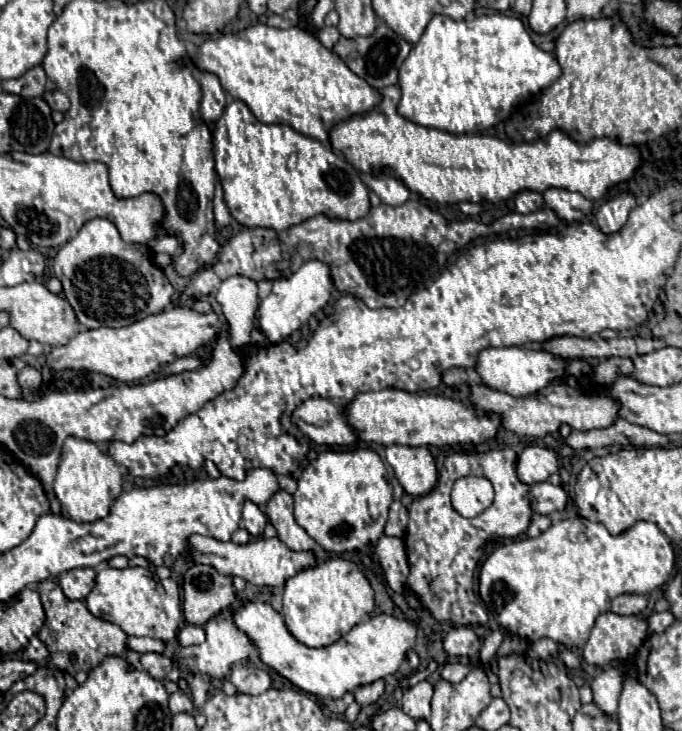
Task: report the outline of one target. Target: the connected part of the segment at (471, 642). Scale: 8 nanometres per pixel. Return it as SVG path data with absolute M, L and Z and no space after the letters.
M454 627L444 639L444 649L448 655L474 657L480 651L480 639L470 627Z

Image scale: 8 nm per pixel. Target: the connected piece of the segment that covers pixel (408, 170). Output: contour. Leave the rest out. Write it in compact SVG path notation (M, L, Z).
M398 85L386 87L382 95L380 107L364 117L350 117L350 121L332 129L332 147L358 171L388 169L394 177L402 179L410 191L438 203L484 201L496 205L518 191L530 189L544 193L550 187L578 191L586 199L596 201L602 199L612 185L632 179L640 165L638 147L626 147L612 139L594 139L582 145L558 129L534 143L519 144L490 135L454 135L428 129L408 121L396 111L402 95Z

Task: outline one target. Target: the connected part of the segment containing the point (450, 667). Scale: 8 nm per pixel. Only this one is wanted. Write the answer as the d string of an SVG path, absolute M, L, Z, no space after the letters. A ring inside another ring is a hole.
M446 663L444 667L442 667L442 679L446 679L446 681L452 681L452 683L460 683L466 675L468 675L468 671L470 671L470 667L468 665L464 665L464 663Z

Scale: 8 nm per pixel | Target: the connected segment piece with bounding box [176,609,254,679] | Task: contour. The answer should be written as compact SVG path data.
M222 611L218 613L212 621L208 621L204 625L204 631L206 631L206 641L200 643L200 645L190 645L190 647L180 647L178 653L176 653L176 661L180 665L186 665L190 667L190 661L194 663L194 667L200 671L200 673L206 673L210 677L218 677L218 679L224 679L228 677L232 665L240 665L248 659L250 651L254 651L254 645L252 641L248 641L248 637L244 633L240 633L236 629L236 625L232 625L232 615L230 611Z

